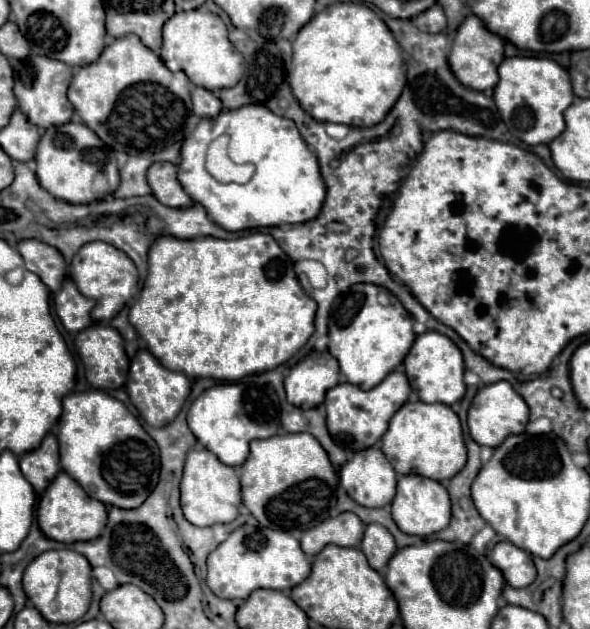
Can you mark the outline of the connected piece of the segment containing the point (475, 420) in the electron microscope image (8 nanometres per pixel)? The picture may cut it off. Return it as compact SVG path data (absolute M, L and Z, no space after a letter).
M495 382L483 386L475 394L467 414L471 438L481 446L491 446L491 448L497 448L509 434L523 434L527 422L529 422L529 408L525 400L511 388L509 382Z

